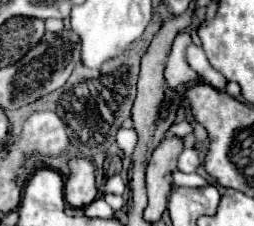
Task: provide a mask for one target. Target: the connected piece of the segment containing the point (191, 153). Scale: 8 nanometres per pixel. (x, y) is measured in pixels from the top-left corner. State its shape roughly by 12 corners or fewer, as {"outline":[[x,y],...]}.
{"outline":[[183,149],[177,167],[193,173],[201,165],[199,151]]}

